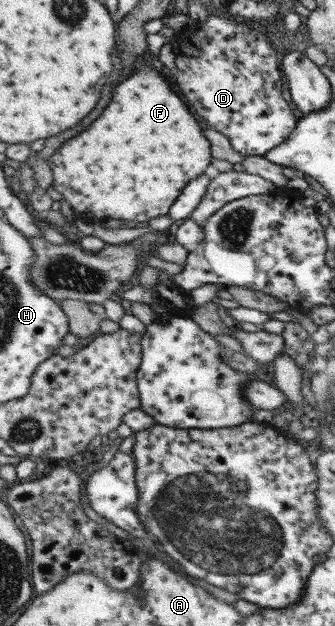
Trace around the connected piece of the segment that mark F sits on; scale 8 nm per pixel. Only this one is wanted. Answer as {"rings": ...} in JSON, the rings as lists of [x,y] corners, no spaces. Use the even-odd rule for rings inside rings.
{"rings":[[[143,60],[140,62],[141,66],[113,88],[111,102],[101,116],[83,130],[85,134],[65,140],[45,161],[52,174],[51,187],[63,196],[78,218],[93,221],[119,218],[137,224],[167,215],[183,186],[203,174],[212,159],[210,144],[201,134],[201,126],[187,110],[185,102],[171,90],[163,75],[154,67],[145,65]]]}

